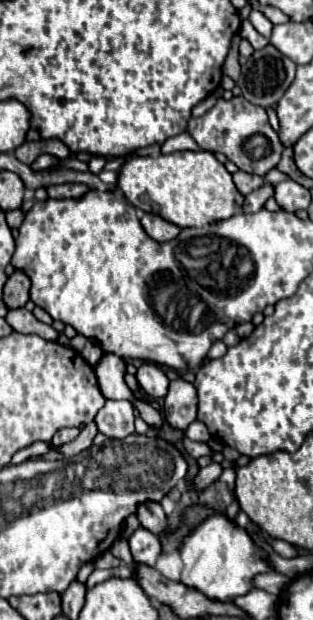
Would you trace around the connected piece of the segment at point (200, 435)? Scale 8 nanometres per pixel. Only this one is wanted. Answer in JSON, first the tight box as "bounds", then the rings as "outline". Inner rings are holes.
{"bounds":[186,421,210,441],"outline":[[[194,421],[188,429],[186,429],[186,435],[192,439],[192,441],[210,441],[210,433],[206,429],[206,425],[202,425],[200,421]]]}

